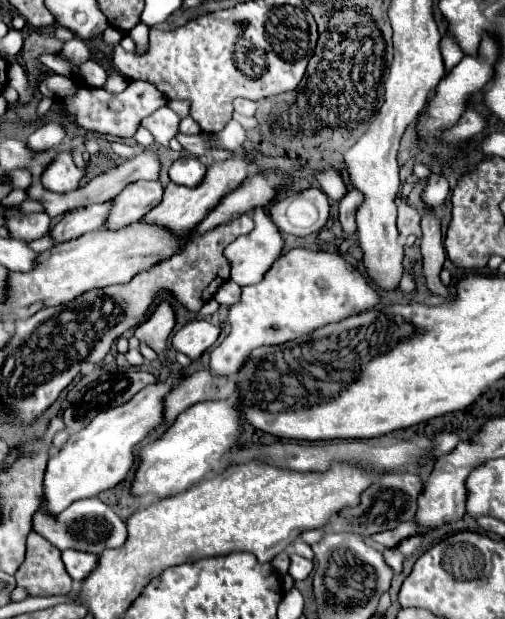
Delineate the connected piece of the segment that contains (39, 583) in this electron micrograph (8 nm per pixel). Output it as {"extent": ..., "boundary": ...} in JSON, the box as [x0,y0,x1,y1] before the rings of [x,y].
{"extent":[16,532,72,596],"boundary":[[[36,532],[28,534],[26,560],[16,572],[16,582],[32,596],[68,594],[72,590],[72,578],[60,560],[60,550]]]}

